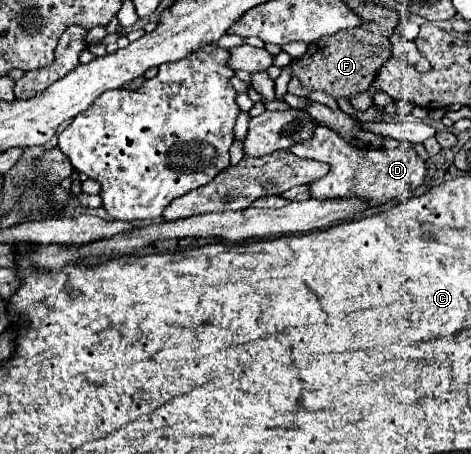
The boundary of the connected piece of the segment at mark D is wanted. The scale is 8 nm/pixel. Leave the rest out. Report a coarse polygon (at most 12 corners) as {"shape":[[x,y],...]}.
{"shape":[[327,127],[289,149],[329,163],[311,197],[385,203],[419,187],[413,143],[359,149]]}

